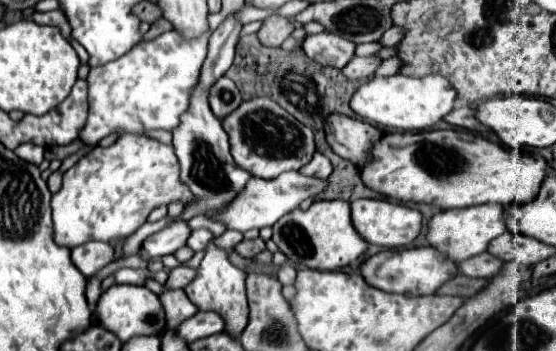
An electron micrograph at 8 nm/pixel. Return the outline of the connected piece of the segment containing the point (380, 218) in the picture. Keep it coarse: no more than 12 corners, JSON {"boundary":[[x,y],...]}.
{"boundary":[[388,200],[350,202],[354,228],[370,244],[410,246],[422,212]]}

